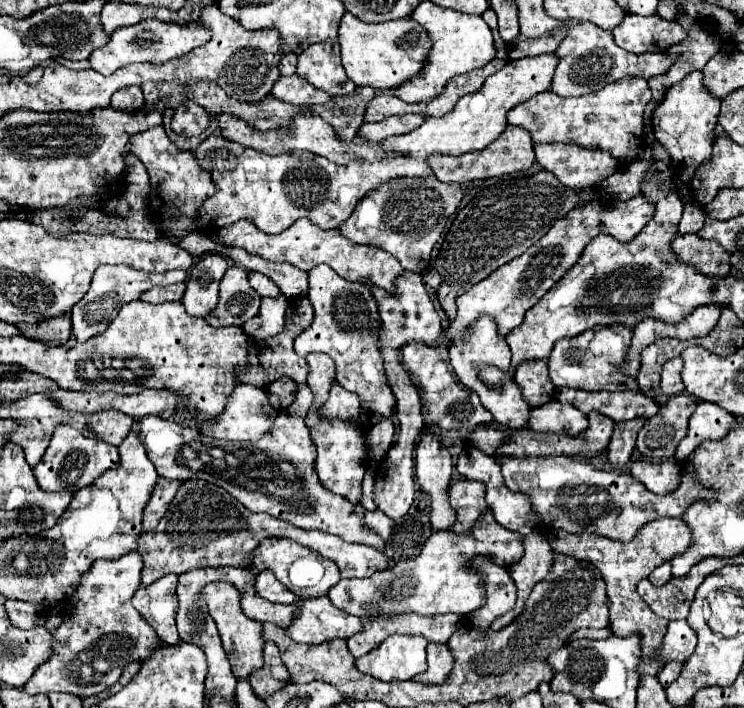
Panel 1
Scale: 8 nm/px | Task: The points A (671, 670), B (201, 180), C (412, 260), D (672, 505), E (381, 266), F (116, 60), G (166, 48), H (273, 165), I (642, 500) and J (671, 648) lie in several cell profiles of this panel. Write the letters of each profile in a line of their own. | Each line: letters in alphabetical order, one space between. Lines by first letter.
A
B
C
D I
E
F G
H
J

